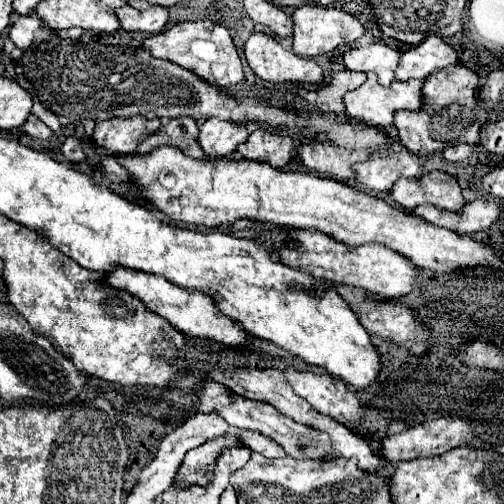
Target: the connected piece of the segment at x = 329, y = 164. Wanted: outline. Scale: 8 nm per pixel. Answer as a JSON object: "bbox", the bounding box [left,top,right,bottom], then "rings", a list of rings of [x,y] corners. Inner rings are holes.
{"bbox":[298,142,356,180],"rings":[[[320,142],[302,144],[298,148],[298,158],[308,170],[314,170],[324,176],[332,176],[336,180],[352,180],[356,176],[348,160],[350,150],[332,144],[320,144]]]}

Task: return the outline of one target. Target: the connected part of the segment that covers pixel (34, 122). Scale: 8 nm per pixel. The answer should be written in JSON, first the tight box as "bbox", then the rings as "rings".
{"bbox":[22,114,52,140],"rings":[[[34,114],[28,116],[28,120],[24,122],[22,130],[24,130],[28,136],[38,138],[38,140],[48,140],[48,138],[52,136],[52,130],[50,130],[50,128],[40,120],[40,118],[36,118]]]}

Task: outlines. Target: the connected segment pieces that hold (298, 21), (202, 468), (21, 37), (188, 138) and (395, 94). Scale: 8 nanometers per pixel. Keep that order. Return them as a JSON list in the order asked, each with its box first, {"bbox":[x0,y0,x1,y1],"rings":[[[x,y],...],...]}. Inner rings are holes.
[{"bbox":[292,4,366,58],"rings":[[[316,4],[300,6],[292,14],[292,22],[294,22],[294,34],[292,34],[294,44],[292,46],[294,46],[294,52],[302,58],[332,52],[334,48],[342,44],[352,44],[366,32],[362,22],[356,16],[344,10],[338,10],[334,6],[316,6]]]},{"bbox":[174,436,240,488],"rings":[[[218,436],[216,440],[208,440],[200,444],[200,448],[192,448],[192,452],[184,456],[174,476],[174,486],[190,488],[192,484],[200,484],[204,488],[204,484],[212,482],[212,464],[222,454],[222,450],[234,448],[238,444],[240,440],[236,436]]]},{"bbox":[10,12,42,50],"rings":[[[30,12],[30,14],[16,14],[12,18],[12,24],[10,24],[10,40],[20,48],[20,50],[26,50],[30,48],[28,44],[34,42],[34,32],[36,28],[42,24],[42,20],[38,18],[36,12]]]},{"bbox":[136,118,206,158],"rings":[[[174,118],[174,120],[168,120],[166,124],[162,124],[152,136],[144,138],[136,152],[146,154],[146,152],[152,152],[154,148],[158,148],[162,144],[168,144],[168,146],[180,148],[190,158],[204,158],[206,154],[198,146],[196,138],[198,138],[198,126],[194,120]]]},{"bbox":[344,72,422,128],"rings":[[[370,72],[368,80],[352,90],[344,94],[344,106],[348,116],[358,118],[362,122],[370,122],[374,126],[382,126],[382,128],[390,128],[394,122],[394,112],[396,110],[420,110],[422,108],[422,82],[420,80],[408,80],[408,82],[400,82],[394,80],[390,86],[380,86],[376,80],[376,74]]]}]

